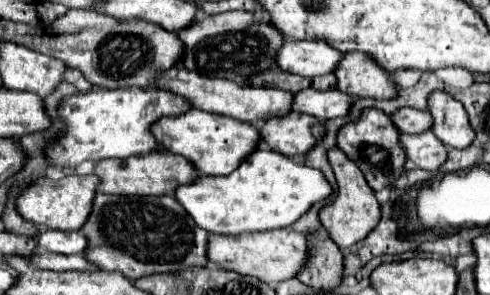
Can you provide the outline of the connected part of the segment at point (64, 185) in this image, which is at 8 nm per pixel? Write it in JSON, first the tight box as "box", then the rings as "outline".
{"box":[16,175,100,231],"outline":[[[86,175],[86,177],[64,177],[60,181],[52,181],[48,177],[38,179],[34,185],[22,191],[22,195],[16,199],[18,211],[26,221],[32,221],[36,225],[44,225],[58,231],[78,231],[86,217],[90,215],[96,191],[100,185],[98,175]]]}

